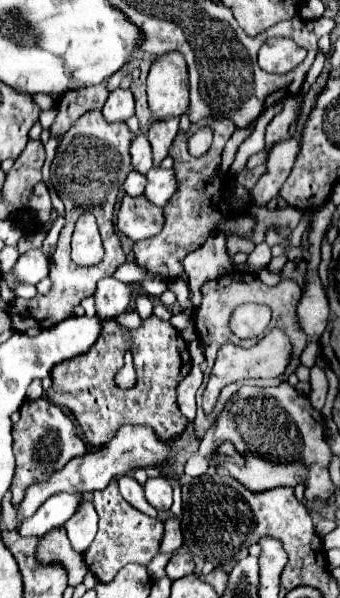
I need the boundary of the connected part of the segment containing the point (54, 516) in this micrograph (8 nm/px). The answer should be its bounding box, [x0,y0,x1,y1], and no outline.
[21,494,83,536]

